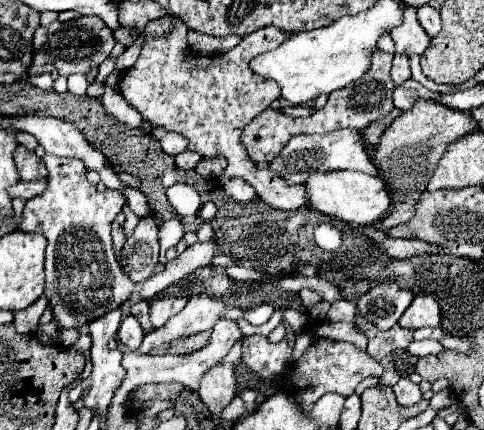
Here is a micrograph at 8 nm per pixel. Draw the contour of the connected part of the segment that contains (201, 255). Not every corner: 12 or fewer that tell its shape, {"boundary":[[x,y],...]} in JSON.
{"boundary":[[215,241],[195,243],[163,271],[151,275],[141,299],[151,301],[163,289],[211,263]]}

